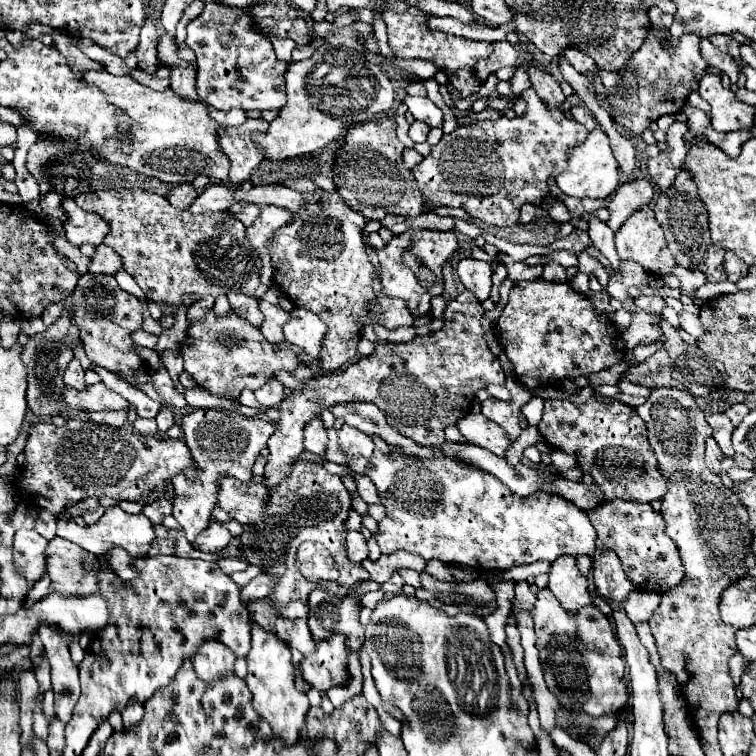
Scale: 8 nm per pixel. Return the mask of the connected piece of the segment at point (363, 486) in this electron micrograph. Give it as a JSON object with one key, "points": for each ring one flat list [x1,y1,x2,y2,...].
{"points":[[350,471,350,473,352,473,352,477,354,477,354,483,356,483,356,487,358,487,360,497,362,497,368,505,380,503,378,491,376,491,376,487,370,483,370,479,368,479,366,475,358,475,358,473,354,473,354,471]]}

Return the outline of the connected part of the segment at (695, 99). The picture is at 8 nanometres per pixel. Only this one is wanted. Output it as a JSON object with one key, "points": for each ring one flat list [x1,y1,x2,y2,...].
{"points":[[692,92,689,97,688,97,688,104,694,108,699,108,703,110,706,115,711,118,711,107,705,101,699,94,698,92]]}

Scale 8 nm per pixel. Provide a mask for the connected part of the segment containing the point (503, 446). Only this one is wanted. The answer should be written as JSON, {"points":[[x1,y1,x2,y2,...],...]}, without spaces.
{"points":[[470,413,458,423,458,429,468,443,484,447,498,457,504,457,506,449,510,447,508,437,504,437,504,429,500,429,494,421,486,419,484,415]]}

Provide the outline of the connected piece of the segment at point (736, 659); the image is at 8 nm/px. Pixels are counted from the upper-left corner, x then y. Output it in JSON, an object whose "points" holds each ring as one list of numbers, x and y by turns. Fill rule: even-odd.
{"points":[[736,653,736,655,730,659,730,675,732,675,732,679,734,679,734,687,738,687,740,677,742,677,742,673,744,673,742,663,744,663,744,657,740,657,740,653]]}

